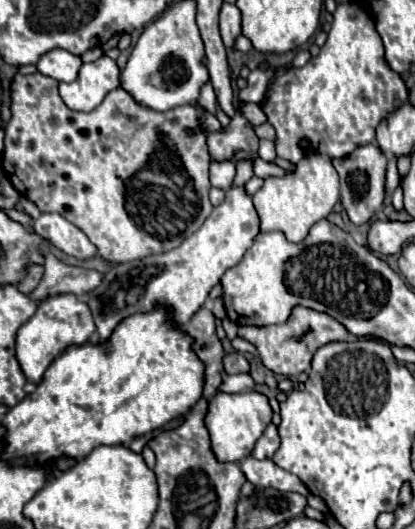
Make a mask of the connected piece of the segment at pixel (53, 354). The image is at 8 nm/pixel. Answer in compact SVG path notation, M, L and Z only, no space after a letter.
M56 295L38 303L34 317L18 329L16 335L16 359L20 363L22 373L28 383L38 385L44 377L48 365L70 345L84 345L92 339L96 327L92 321L92 313L86 303L82 303L76 295Z

